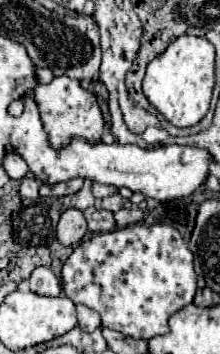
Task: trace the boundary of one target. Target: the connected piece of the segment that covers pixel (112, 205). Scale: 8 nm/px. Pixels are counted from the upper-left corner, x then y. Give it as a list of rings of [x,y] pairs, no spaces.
[[[116,193],[116,195],[112,195],[112,197],[106,197],[106,199],[102,201],[102,207],[104,207],[104,209],[108,209],[108,211],[114,211],[114,213],[116,213],[116,211],[120,211],[124,205],[126,205],[126,207],[130,207],[132,203],[130,203],[128,199],[124,199],[122,195],[118,195],[118,193]]]

